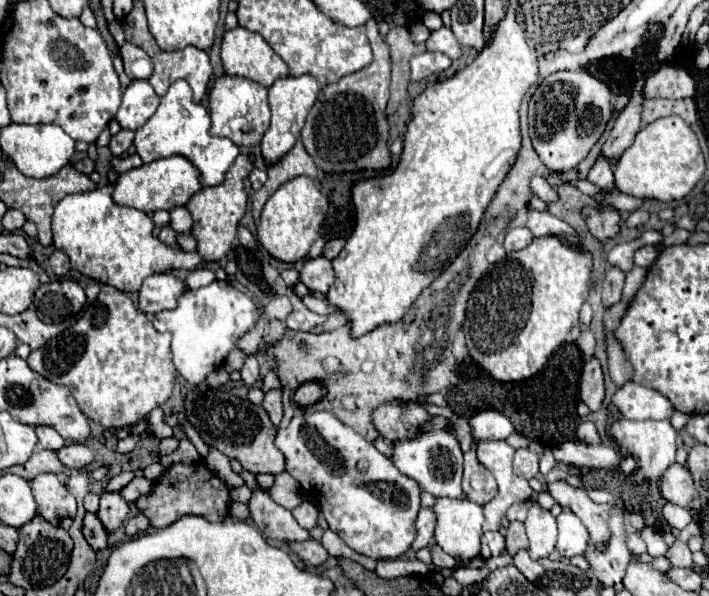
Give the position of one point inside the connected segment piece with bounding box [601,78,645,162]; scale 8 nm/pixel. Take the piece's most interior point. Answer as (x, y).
(628, 124)

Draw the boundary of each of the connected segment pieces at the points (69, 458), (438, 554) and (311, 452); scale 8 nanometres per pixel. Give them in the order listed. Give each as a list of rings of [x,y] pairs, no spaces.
[[[67,444],[57,452],[57,456],[67,468],[83,468],[93,462],[93,452],[83,444]]]
[[[433,544],[433,564],[437,568],[449,568],[449,570],[453,570],[457,566],[457,560],[453,556],[445,554],[437,544]]]
[[[305,412],[295,416],[285,430],[277,432],[275,446],[285,454],[285,470],[299,482],[305,496],[323,510],[329,528],[339,534],[347,546],[373,560],[399,558],[411,548],[417,536],[415,518],[421,508],[421,488],[353,428],[339,422],[331,412]]]

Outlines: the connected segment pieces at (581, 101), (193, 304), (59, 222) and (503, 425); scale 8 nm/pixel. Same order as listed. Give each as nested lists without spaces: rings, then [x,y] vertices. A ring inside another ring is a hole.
[[[555,72],[539,84],[529,100],[529,132],[533,148],[547,168],[567,172],[589,154],[613,116],[611,98],[609,86],[589,72]]]
[[[211,282],[209,286],[197,288],[197,290],[187,290],[181,298],[179,298],[179,306],[175,310],[163,310],[155,314],[155,328],[159,332],[169,332],[173,336],[171,340],[171,352],[173,352],[173,364],[177,368],[177,372],[191,384],[201,384],[205,380],[205,376],[219,368],[225,360],[225,356],[235,348],[235,342],[249,332],[259,320],[259,312],[253,304],[253,300],[249,296],[245,296],[243,292],[239,292],[233,284],[229,282]]]
[[[113,184],[95,188],[91,192],[79,192],[65,196],[53,214],[53,244],[63,250],[71,266],[81,274],[119,288],[121,292],[139,292],[143,280],[157,272],[169,270],[195,270],[203,266],[197,252],[185,252],[163,244],[153,234],[153,220],[129,206],[119,206],[113,200]]]
[[[497,410],[477,412],[475,416],[469,418],[469,424],[471,424],[471,430],[473,430],[473,440],[475,442],[505,440],[509,434],[515,432],[511,420]]]

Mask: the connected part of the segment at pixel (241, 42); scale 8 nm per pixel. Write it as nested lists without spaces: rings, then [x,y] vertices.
[[[241,26],[225,32],[223,46],[221,46],[221,60],[223,60],[225,74],[249,78],[249,80],[253,80],[265,88],[269,88],[275,80],[289,76],[287,64],[271,50],[271,46],[263,40],[263,36],[259,36],[257,32],[249,32]]]

